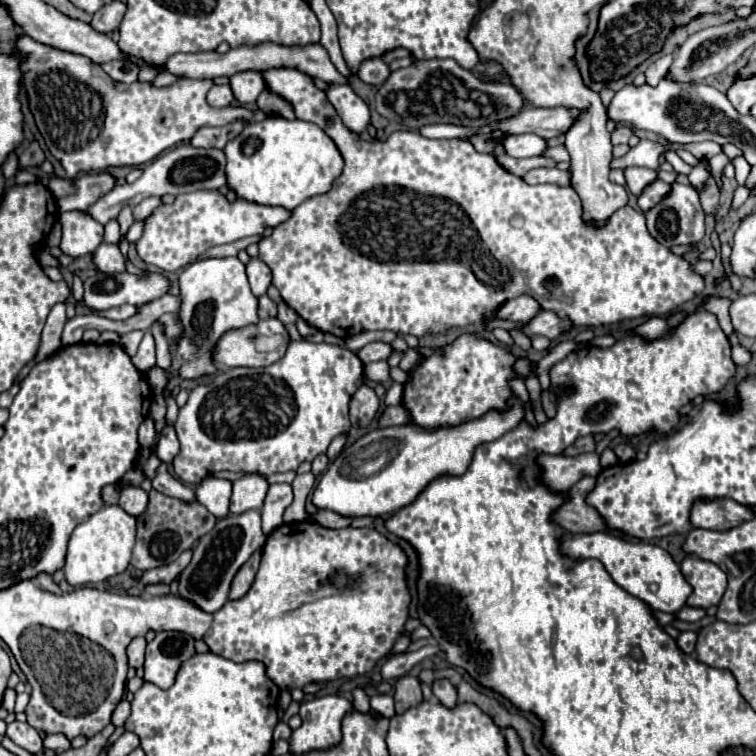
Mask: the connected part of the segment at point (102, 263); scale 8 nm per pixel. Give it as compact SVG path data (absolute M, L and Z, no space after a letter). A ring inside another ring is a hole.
M101 244L95 252L93 252L93 260L97 264L97 268L105 274L117 274L125 270L125 258L119 250L117 244Z

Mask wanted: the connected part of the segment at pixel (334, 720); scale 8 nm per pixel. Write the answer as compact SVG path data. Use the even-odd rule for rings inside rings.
M319 696L300 703L302 725L292 732L290 752L307 754L307 750L327 750L327 746L335 746L341 738L339 726L343 714L347 714L349 708L351 702L343 696Z

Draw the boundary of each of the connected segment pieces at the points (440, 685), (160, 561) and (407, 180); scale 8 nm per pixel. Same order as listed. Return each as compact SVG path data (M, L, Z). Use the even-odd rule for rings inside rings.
M435 680L433 682L433 694L441 700L441 704L445 704L447 708L453 708L457 704L457 690L449 680Z
M149 490L147 510L137 518L137 542L133 546L131 564L139 570L151 570L157 566L171 564L179 558L181 552L193 548L193 544L207 534L215 526L217 518L207 512L199 502L183 502L179 498L171 498L159 494L157 490Z
M281 68L281 70L271 70L265 82L271 92L279 94L295 108L295 114L299 120L307 120L321 126L327 132L327 136L333 138L333 142L337 144L345 160L345 168L341 176L333 182L327 194L313 196L303 204L299 204L287 222L273 228L271 236L259 240L259 258L273 272L271 284L279 290L281 298L287 302L289 308L293 308L309 326L321 332L331 332L339 338L349 338L363 330L393 330L397 334L413 334L421 338L425 334L441 334L451 328L461 328L461 326L489 320L503 302L519 294L531 294L543 310L551 310L559 314L559 318L569 320L571 326L593 328L599 324L613 324L621 318L637 318L637 316L651 316L651 314L663 316L703 292L703 278L695 274L681 256L675 256L665 246L659 246L659 242L655 242L655 238L651 238L647 230L645 216L641 212L635 212L631 206L619 208L615 214L611 214L611 218L603 226L595 226L595 222L583 220L581 198L575 194L571 186L555 186L555 184L531 186L523 178L501 168L493 156L479 154L467 140L429 140L429 138L423 138L419 132L399 130L399 132L393 132L385 142L381 140L367 142L367 140L361 140L359 134L347 130L347 126L341 122L335 108L327 100L325 92L313 84L311 76L299 70Z

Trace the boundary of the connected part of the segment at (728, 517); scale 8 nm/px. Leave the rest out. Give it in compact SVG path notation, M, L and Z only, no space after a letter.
M715 498L711 502L707 500L695 500L689 520L695 528L711 528L711 530L727 530L731 526L741 524L743 520L749 520L753 516L753 510L747 506L737 504L731 498Z

